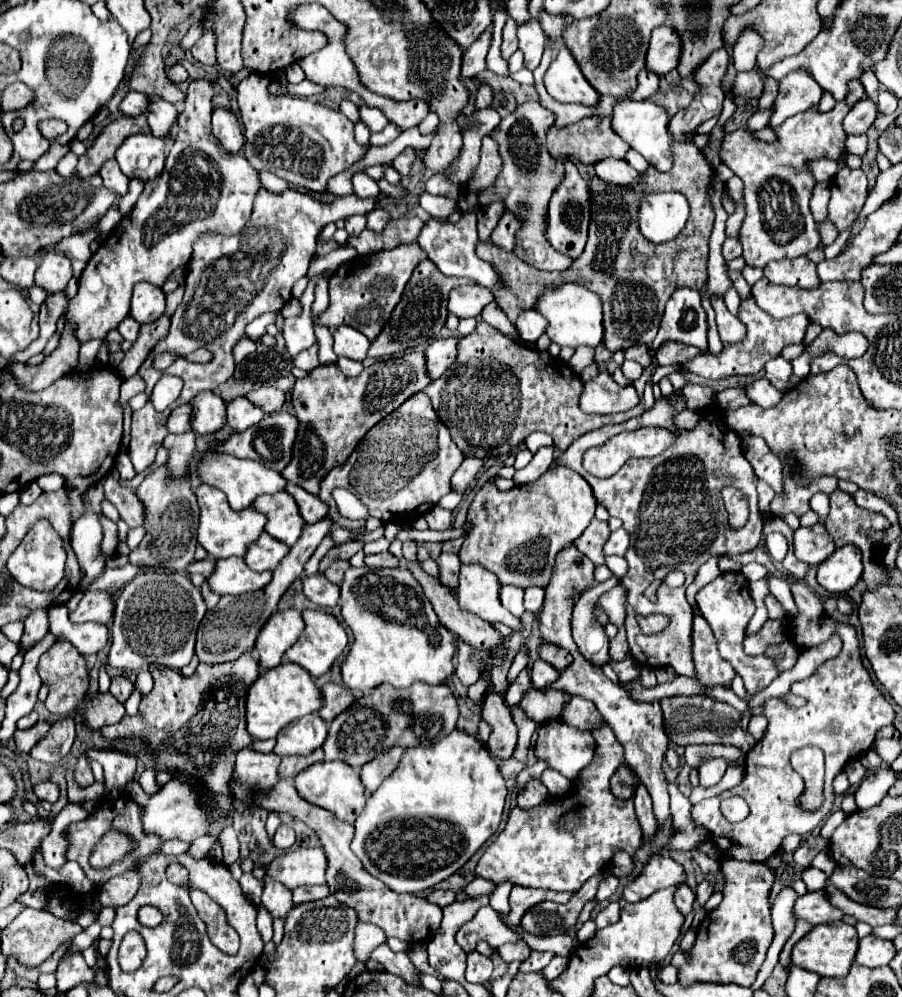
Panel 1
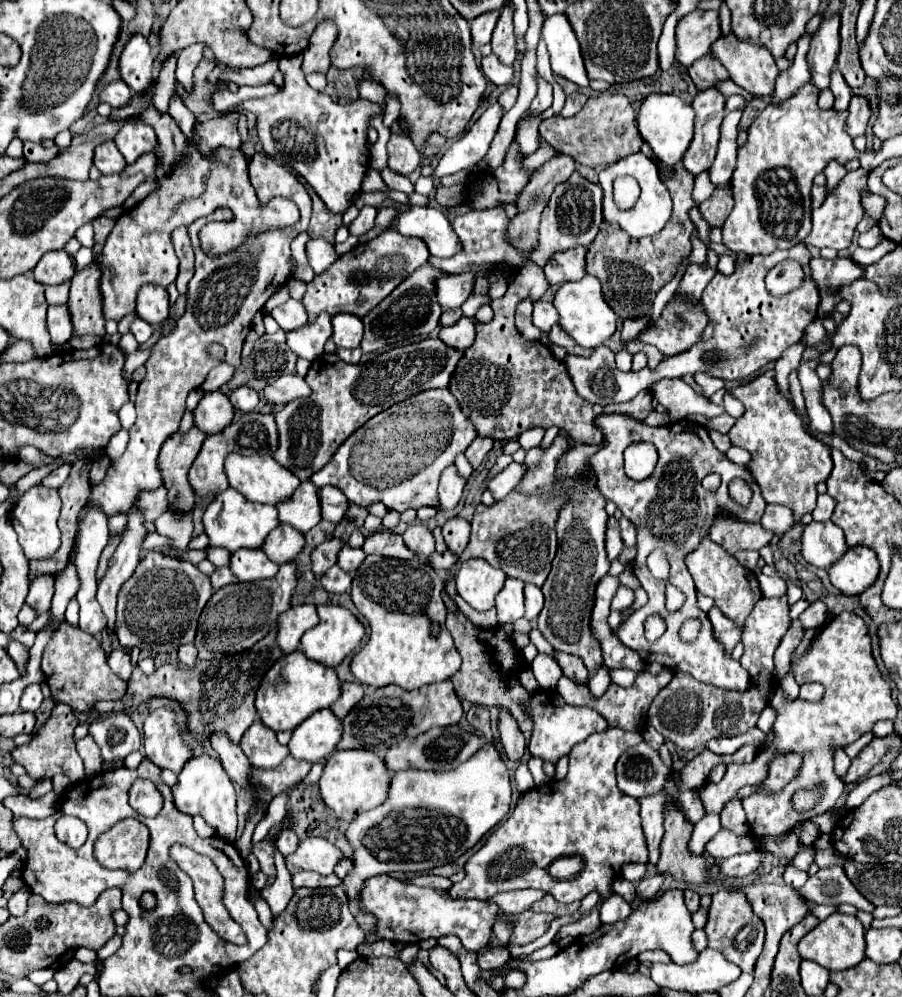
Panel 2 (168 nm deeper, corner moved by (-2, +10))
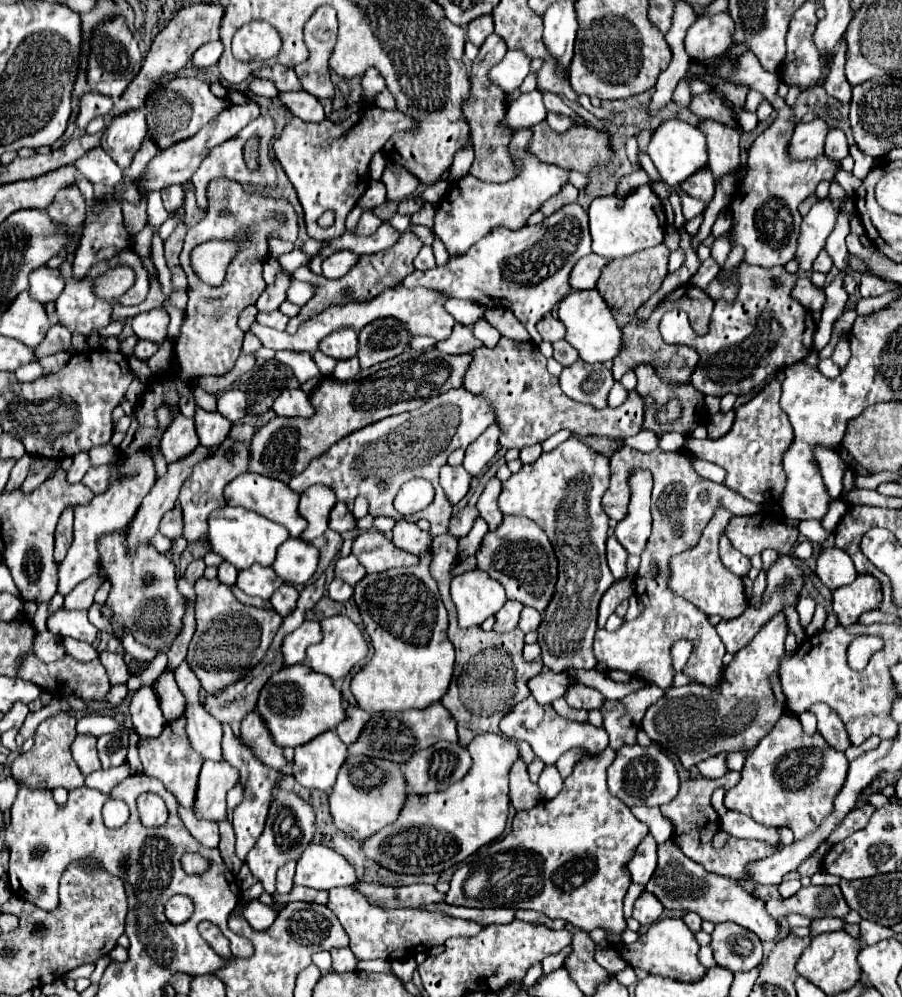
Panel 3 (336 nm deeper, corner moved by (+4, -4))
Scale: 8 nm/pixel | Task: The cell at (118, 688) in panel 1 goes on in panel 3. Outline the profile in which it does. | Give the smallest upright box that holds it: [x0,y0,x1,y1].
[100,651,130,685]

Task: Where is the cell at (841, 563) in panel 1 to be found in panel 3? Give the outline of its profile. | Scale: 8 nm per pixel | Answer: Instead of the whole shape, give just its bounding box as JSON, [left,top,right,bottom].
[832,573,882,627]

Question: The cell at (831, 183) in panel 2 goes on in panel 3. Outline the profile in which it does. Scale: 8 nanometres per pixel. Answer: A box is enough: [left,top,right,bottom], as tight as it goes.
[796,197,838,271]

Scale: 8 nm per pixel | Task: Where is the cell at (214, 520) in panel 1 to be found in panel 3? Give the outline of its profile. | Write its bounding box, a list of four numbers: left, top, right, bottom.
[208,507,290,569]

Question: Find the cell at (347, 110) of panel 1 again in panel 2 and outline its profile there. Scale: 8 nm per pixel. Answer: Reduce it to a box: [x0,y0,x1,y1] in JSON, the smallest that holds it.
[370,114,391,172]

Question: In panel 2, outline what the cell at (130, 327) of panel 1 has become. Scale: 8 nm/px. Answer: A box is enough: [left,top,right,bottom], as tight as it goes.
[130,319,154,343]

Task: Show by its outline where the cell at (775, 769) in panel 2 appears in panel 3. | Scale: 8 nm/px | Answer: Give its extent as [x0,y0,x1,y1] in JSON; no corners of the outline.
[724,715,850,839]

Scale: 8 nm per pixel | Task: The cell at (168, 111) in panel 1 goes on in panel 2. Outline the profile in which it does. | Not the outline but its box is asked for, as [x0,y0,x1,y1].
[118,35,154,93]

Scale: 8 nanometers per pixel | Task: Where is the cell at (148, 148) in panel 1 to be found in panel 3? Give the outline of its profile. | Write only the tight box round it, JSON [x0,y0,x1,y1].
[102,109,148,169]

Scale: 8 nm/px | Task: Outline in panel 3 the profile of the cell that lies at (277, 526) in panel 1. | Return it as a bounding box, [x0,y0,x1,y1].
[298,485,336,543]

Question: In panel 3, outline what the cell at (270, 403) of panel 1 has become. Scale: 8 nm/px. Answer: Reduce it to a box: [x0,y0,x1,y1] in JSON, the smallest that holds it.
[272,389,314,417]

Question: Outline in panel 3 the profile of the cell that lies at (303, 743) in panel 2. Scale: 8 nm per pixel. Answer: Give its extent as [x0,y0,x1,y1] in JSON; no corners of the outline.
[292,731,346,791]

